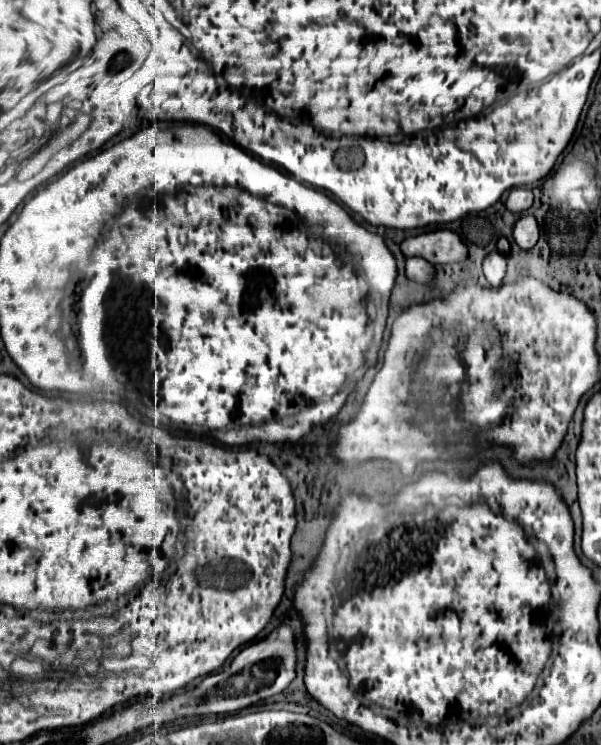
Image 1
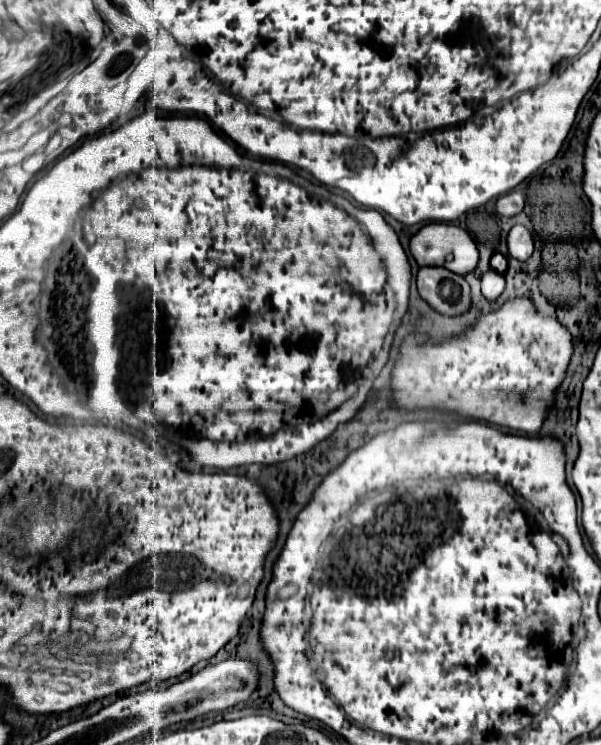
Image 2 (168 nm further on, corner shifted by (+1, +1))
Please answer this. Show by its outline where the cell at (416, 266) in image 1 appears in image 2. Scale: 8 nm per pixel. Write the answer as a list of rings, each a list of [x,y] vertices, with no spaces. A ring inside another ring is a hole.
[[[427,266],[417,274],[419,296],[443,316],[461,316],[471,308],[471,290],[463,276]]]

